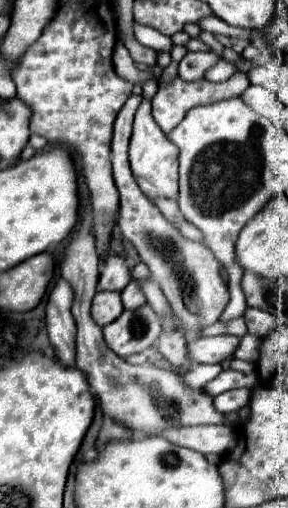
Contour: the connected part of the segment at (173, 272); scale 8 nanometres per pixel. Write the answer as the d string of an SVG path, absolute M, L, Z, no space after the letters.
M132 94L126 101L123 109L119 111L115 119L113 129L113 141L111 141L111 161L113 161L113 177L121 195L121 213L119 213L119 229L127 241L131 241L139 253L139 257L147 263L153 277L159 281L173 313L177 315L183 331L199 331L201 327L213 325L223 309L229 303L229 287L221 279L219 263L209 251L209 247L185 239L175 227L171 227L161 211L151 203L143 191L137 187L129 159L127 149L132 133L134 115L141 103L141 96Z

